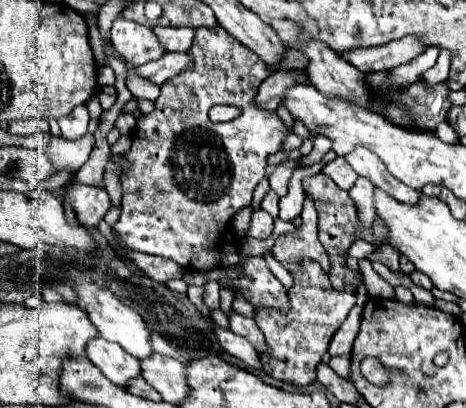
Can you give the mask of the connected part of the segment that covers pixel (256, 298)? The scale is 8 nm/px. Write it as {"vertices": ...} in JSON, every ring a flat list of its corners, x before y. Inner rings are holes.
{"vertices":[[218,24,214,28,196,28,196,36,188,50,188,56,192,58,192,66,182,70,172,80,164,82,154,112,138,120,136,140,132,140,132,148,124,156,110,154,110,160,120,168,122,184,120,220,114,224,114,228,130,250,174,260,186,270,242,266,240,278,220,278,218,284,224,288,232,288,236,296,244,296,254,308,276,308,280,312,288,312,288,290,270,272,264,256,240,256,238,240,228,224,236,210,250,206,252,192,256,184,264,178,266,156,278,152,282,140,288,134,288,128,276,112,264,112,252,104,256,88,270,74,268,66,250,48,240,44],[214,104,236,104,244,112,232,122,214,124,208,120,208,110]]}

